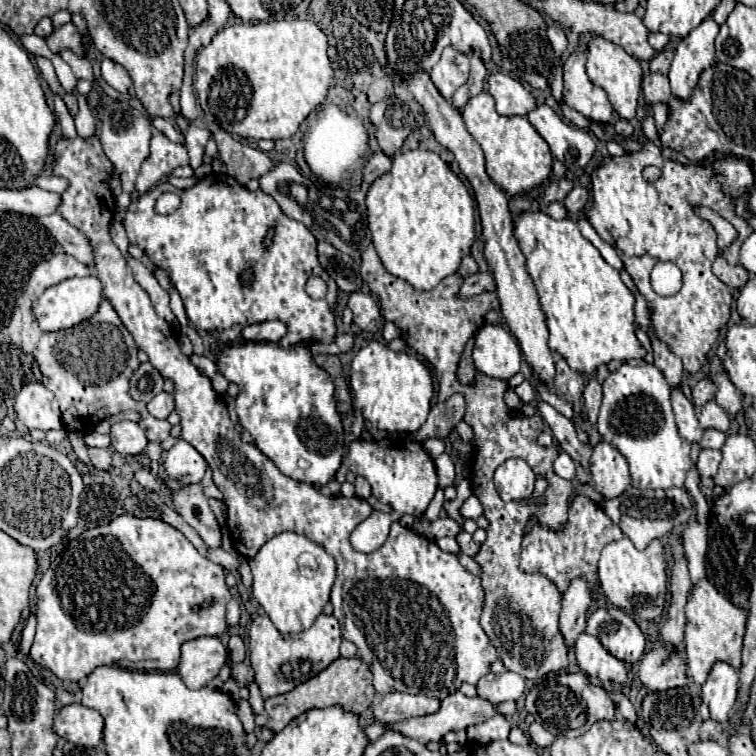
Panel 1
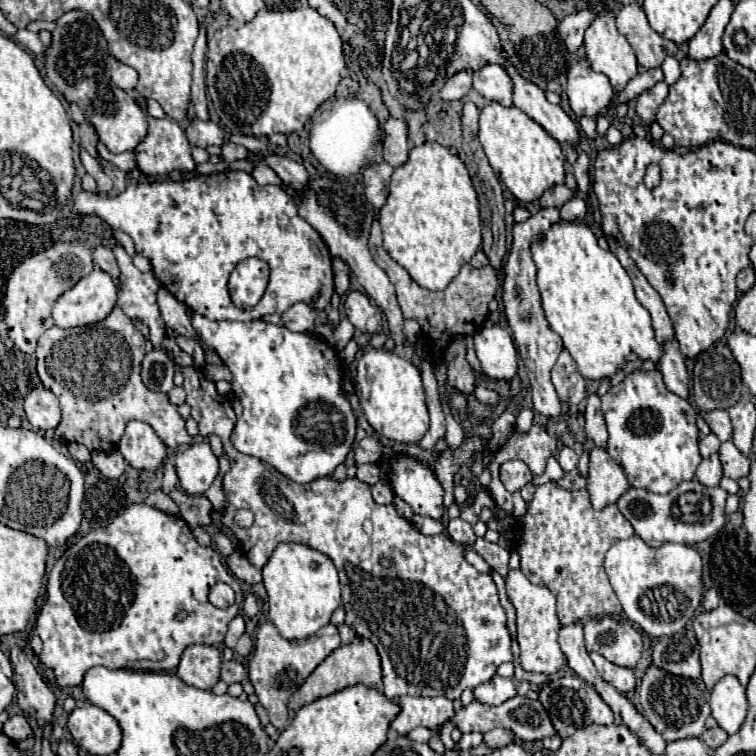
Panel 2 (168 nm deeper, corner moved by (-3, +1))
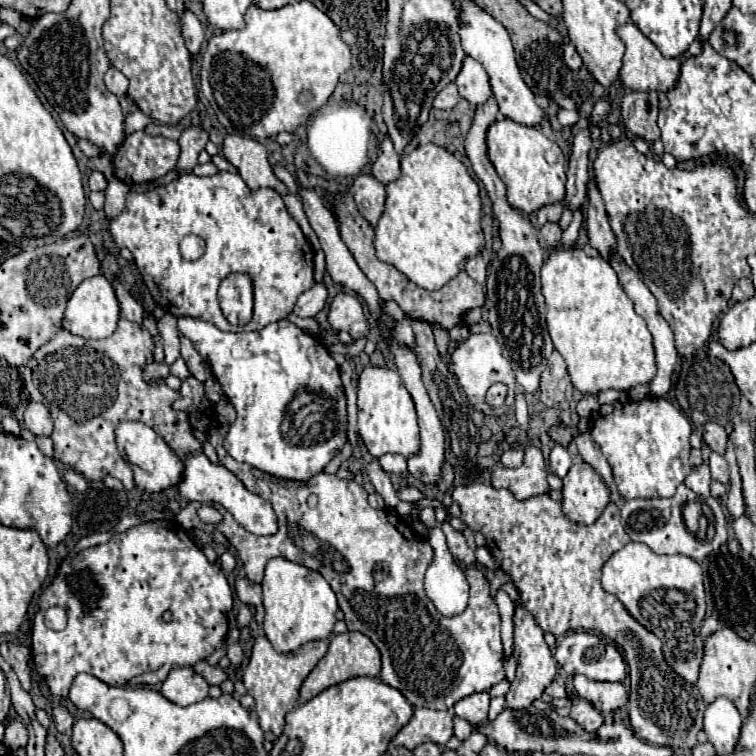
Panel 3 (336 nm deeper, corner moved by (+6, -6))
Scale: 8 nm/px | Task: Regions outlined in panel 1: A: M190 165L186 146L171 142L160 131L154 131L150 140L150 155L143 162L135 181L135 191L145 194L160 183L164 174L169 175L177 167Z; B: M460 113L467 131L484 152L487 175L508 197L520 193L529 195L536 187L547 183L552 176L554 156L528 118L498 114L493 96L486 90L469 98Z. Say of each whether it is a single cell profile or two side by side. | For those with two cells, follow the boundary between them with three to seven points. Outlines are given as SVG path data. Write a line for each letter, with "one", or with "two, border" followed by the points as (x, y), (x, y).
A: one
B: one

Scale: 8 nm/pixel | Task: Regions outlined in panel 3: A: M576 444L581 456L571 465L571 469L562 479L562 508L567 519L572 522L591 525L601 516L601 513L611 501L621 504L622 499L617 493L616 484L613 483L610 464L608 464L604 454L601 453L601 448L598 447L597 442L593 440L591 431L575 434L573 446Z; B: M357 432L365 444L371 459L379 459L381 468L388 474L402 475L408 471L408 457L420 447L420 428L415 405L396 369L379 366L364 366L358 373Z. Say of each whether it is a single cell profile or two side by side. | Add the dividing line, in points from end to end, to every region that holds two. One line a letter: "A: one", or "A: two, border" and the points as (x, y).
A: two, border (579, 460), (581, 459), (588, 463), (605, 482), (611, 500)
B: two, border (407, 457), (400, 453), (388, 452), (379, 458)

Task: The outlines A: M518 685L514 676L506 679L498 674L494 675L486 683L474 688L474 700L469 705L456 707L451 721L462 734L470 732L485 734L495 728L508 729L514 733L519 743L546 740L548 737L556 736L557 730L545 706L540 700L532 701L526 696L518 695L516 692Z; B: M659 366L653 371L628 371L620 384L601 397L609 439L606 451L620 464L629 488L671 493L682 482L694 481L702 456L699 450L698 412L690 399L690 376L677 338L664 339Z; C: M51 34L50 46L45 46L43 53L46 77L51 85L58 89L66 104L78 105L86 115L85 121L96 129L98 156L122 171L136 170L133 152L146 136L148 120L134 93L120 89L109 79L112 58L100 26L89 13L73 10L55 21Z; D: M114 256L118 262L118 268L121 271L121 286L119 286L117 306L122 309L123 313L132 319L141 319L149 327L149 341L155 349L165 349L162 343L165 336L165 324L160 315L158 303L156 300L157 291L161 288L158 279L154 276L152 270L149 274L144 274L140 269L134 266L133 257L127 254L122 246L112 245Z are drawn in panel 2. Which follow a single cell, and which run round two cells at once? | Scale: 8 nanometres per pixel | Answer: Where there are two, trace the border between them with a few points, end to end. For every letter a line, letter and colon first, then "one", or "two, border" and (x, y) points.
A: two, border (517, 694), (496, 705), (484, 704), (474, 700)
B: two, border (655, 367), (660, 373), (663, 383), (672, 392), (689, 398)
C: two, border (99, 142), (113, 153), (126, 150), (132, 152)
D: one

